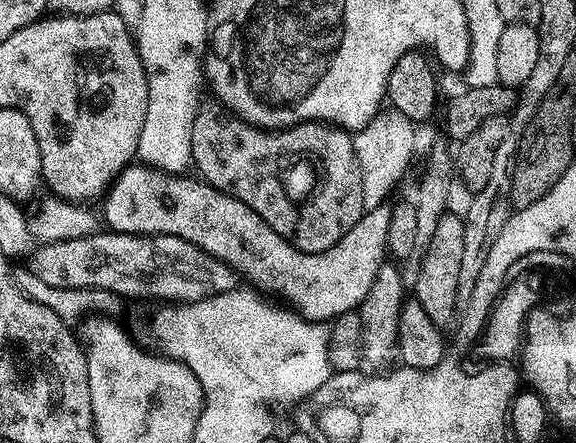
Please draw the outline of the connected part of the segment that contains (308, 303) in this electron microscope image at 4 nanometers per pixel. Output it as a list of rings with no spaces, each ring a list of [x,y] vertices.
[[[130,164],[125,171],[114,180],[104,195],[105,222],[114,234],[170,234],[179,236],[215,256],[236,270],[242,279],[245,278],[250,287],[256,288],[262,295],[272,296],[282,303],[288,304],[301,317],[312,322],[328,323],[340,314],[356,311],[361,301],[371,292],[371,284],[375,284],[375,276],[387,254],[387,224],[391,224],[392,209],[388,205],[374,210],[366,210],[360,220],[331,248],[318,254],[308,254],[295,248],[275,228],[267,224],[254,210],[247,208],[237,198],[216,190],[204,180],[193,178],[172,178],[153,166],[137,166]]]

